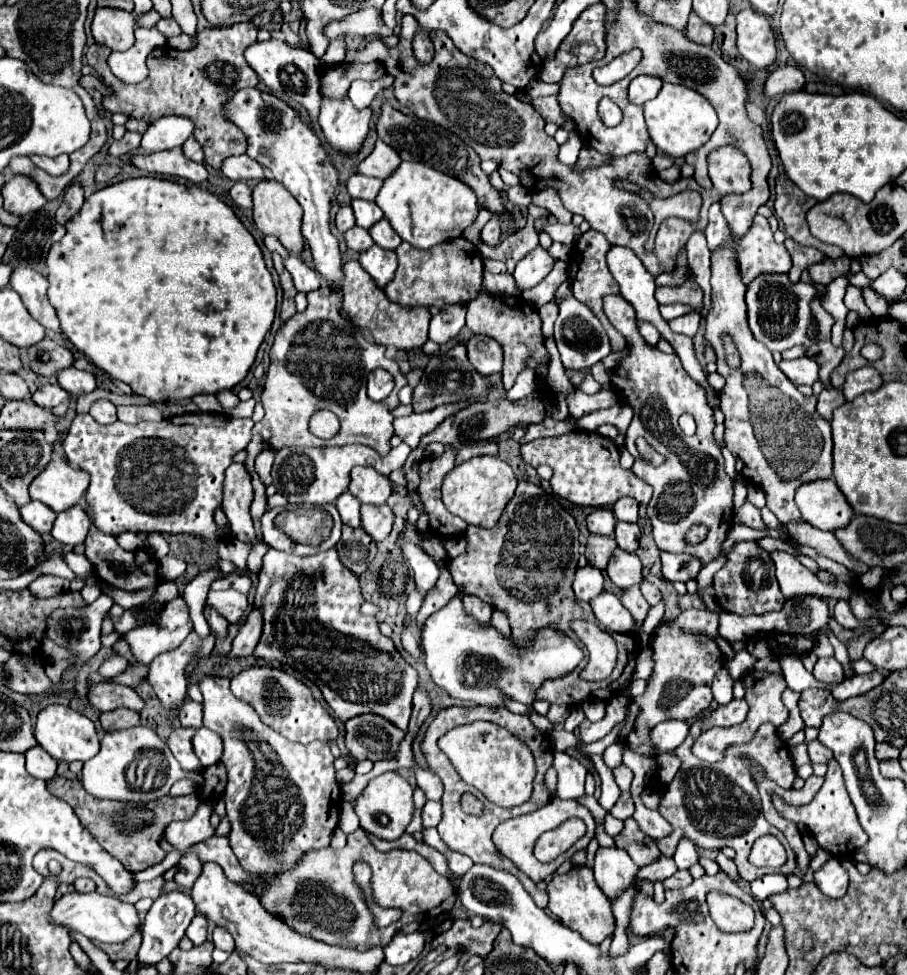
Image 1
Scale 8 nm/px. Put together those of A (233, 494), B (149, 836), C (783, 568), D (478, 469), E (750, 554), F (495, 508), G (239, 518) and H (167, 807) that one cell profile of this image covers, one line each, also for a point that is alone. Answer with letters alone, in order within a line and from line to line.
A G
B H
C
D F
E

